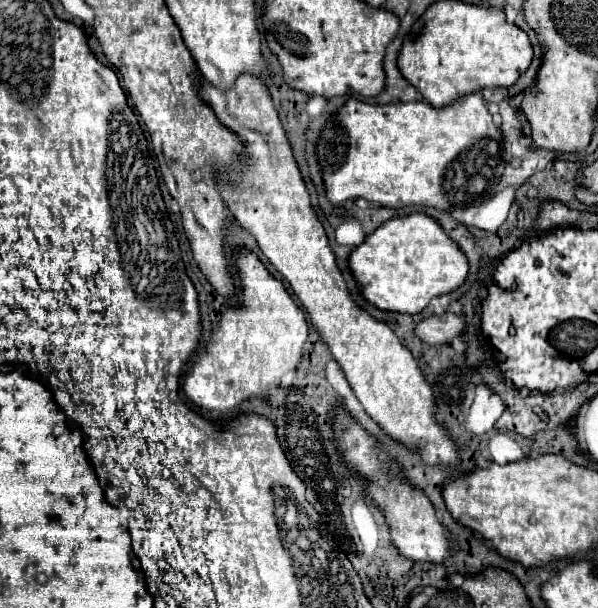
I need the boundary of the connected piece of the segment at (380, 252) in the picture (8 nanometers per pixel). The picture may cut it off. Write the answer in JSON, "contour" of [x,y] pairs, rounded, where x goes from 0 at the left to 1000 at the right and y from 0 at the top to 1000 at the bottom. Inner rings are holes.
{"contour":[[[686,352],[656,359],[612,388],[612,395],[585,418],[585,441],[615,497],[635,510],[699,516],[722,490],[766,477],[783,457],[786,431],[732,362],[712,352]]]}

